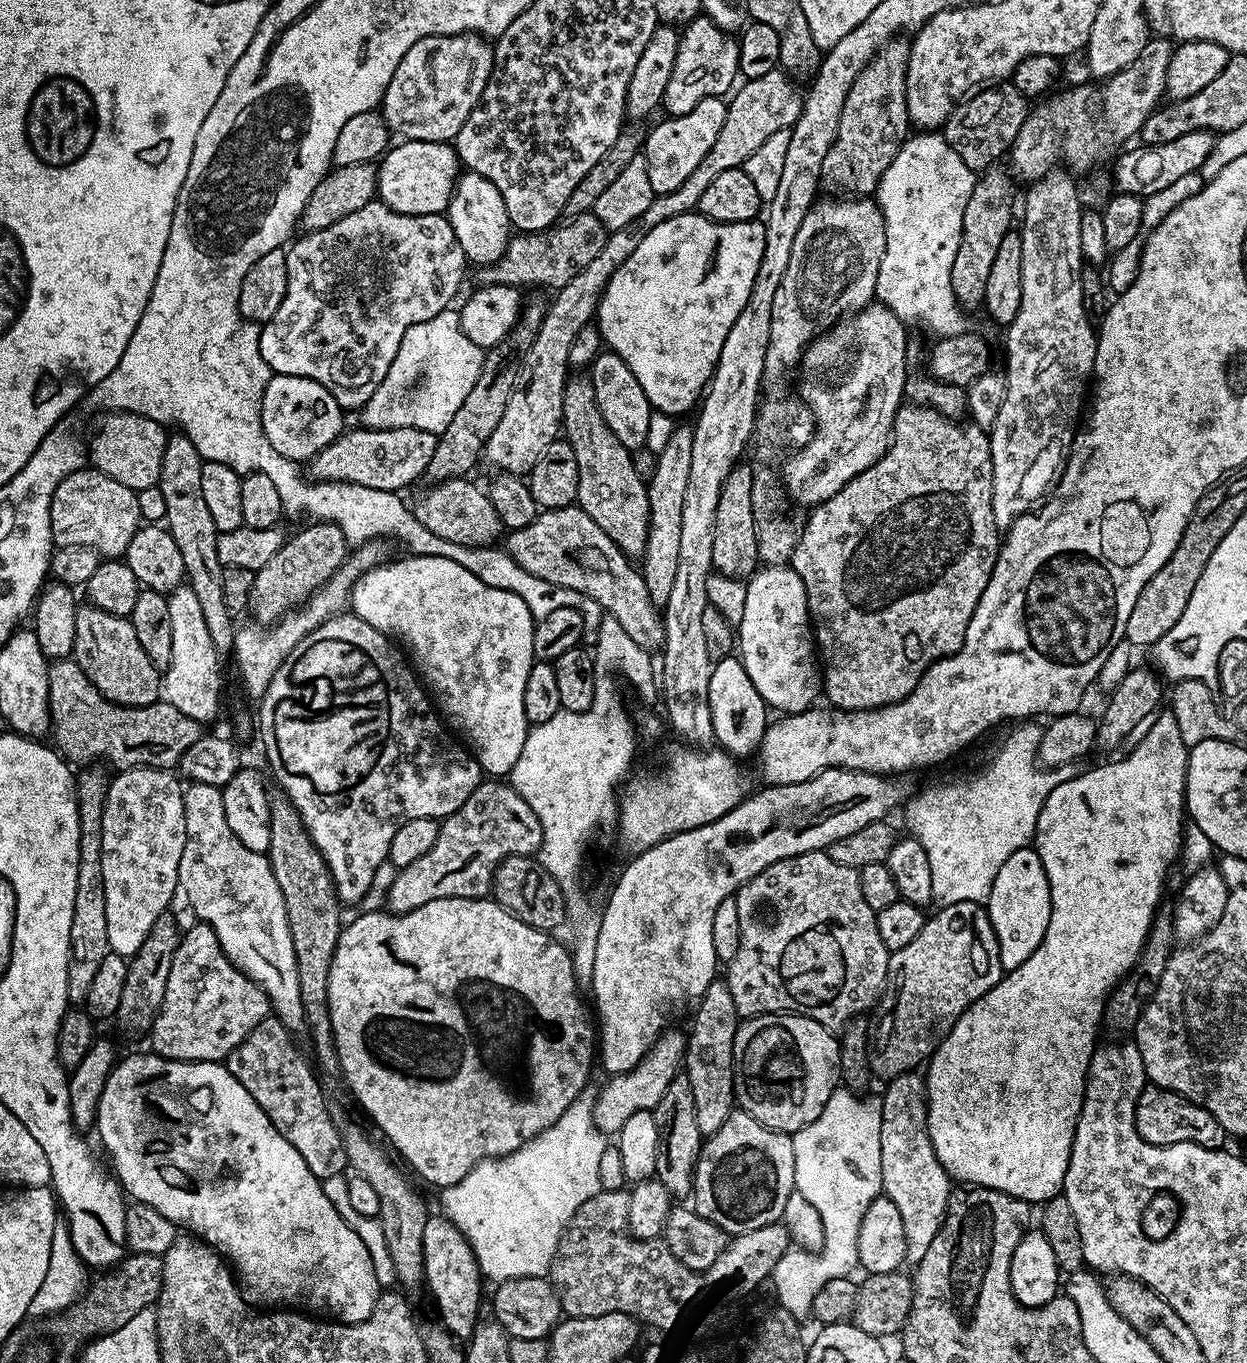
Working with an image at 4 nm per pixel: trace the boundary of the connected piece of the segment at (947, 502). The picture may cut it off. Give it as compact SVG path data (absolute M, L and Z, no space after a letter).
M905 403L898 411L896 418L892 423L892 434L888 448L882 454L882 458L878 458L878 462L874 462L874 466L870 466L870 470L862 470L862 474L858 474L854 478L850 478L850 482L846 482L846 486L842 486L842 490L838 490L838 494L831 496L824 504L815 505L811 509L812 512L808 516L808 521L803 521L800 529L800 537L792 551L792 559L790 567L798 574L798 578L802 578L802 586L806 586L806 598L808 599L808 615L814 633L814 643L818 649L819 659L822 661L822 692L826 697L827 703L836 710L863 710L865 708L885 708L887 704L896 704L900 700L905 700L914 690L914 686L918 686L918 682L922 678L922 674L926 674L926 670L935 660L940 660L944 656L952 656L962 646L962 642L966 638L966 626L970 626L970 618L974 614L974 610L978 606L978 602L982 598L982 590L986 590L986 586L990 582L990 574L996 565L996 555L1000 553L1000 545L1002 543L1001 529L996 527L994 522L994 506L992 505L992 459L990 458L990 442L988 441L989 433L979 428L973 422L957 422L948 416L944 416L936 409Z

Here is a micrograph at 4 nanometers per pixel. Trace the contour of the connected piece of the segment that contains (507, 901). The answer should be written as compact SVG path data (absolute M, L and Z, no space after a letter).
M511 856L503 860L494 870L491 899L501 904L507 912L514 914L526 926L534 926L539 932L555 933L555 928L564 924L564 915L570 912L565 889L532 856Z

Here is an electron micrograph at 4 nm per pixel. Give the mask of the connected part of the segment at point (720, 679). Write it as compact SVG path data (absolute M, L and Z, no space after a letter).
M735 655L713 663L709 697L712 732L719 747L729 755L743 758L759 749L761 738L770 720L765 700L754 688L745 666Z

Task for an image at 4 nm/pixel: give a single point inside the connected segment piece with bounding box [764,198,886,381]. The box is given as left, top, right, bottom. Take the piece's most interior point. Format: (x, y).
(834, 268)

